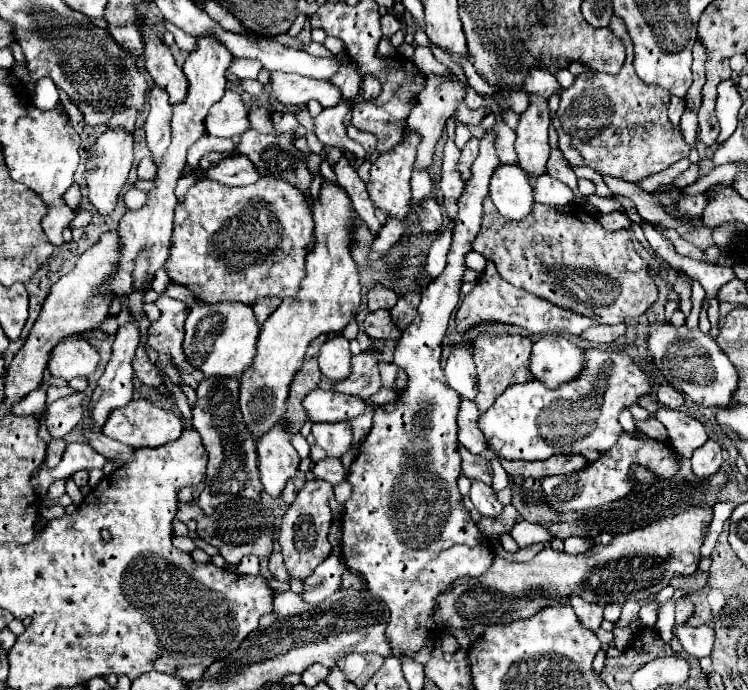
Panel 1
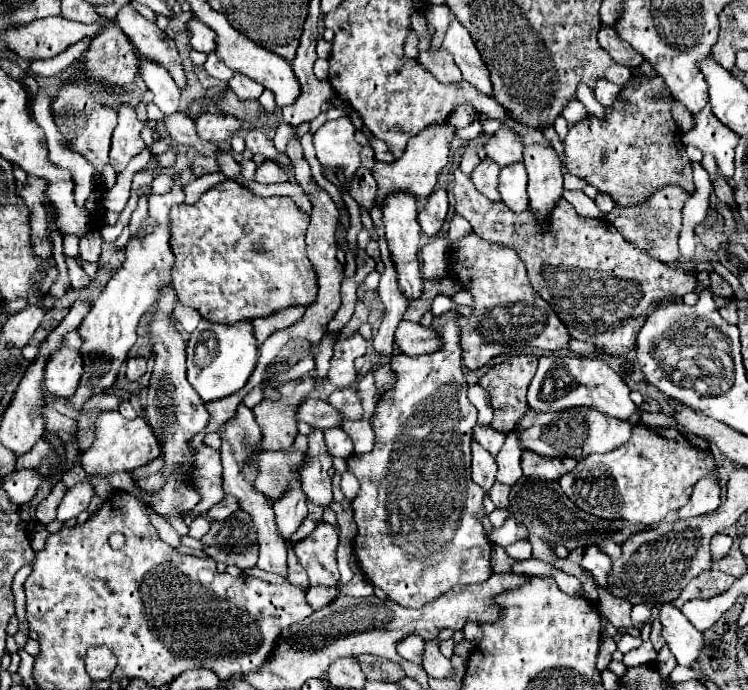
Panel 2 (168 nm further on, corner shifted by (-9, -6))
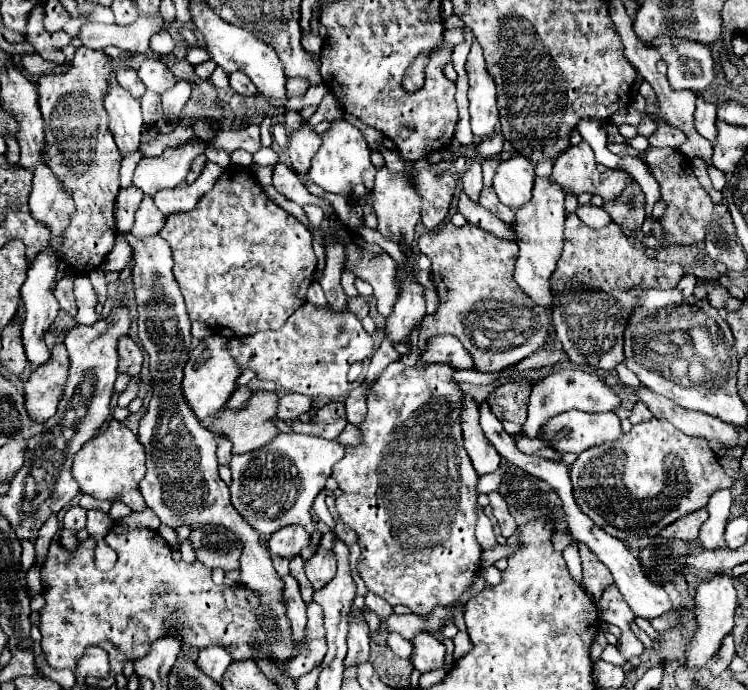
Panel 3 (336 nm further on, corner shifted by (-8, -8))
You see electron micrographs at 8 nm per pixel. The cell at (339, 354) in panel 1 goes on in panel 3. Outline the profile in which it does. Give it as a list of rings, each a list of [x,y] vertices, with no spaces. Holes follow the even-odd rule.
[[[305,302],[283,328],[257,332],[243,340],[233,338],[229,340],[229,350],[243,370],[253,368],[257,376],[279,382],[291,392],[333,400],[349,392],[347,370],[353,362],[371,358],[373,340],[351,312],[333,314],[327,306],[315,308]]]

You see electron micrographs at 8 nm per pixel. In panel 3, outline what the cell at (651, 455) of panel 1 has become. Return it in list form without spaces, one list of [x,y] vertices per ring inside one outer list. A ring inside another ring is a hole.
[[[657,418],[633,426],[615,442],[605,442],[581,452],[573,462],[569,474],[573,484],[573,496],[579,508],[589,514],[589,518],[595,520],[595,524],[601,526],[607,534],[627,544],[657,536],[667,524],[693,510],[703,508],[709,496],[717,492],[717,488],[731,488],[731,478],[723,472],[721,464],[717,464],[715,452],[709,448],[707,440],[691,438],[673,428],[669,422]]]

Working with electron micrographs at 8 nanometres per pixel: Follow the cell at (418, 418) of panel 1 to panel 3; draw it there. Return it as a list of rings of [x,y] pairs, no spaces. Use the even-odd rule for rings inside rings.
[[[403,362],[389,364],[377,382],[369,388],[367,394],[367,418],[359,426],[363,434],[363,444],[357,448],[347,446],[345,456],[333,466],[333,478],[337,480],[343,494],[335,500],[335,508],[339,512],[339,518],[357,532],[359,546],[361,546],[361,558],[359,558],[359,576],[367,584],[371,592],[387,600],[389,604],[403,604],[415,614],[427,614],[433,610],[433,606],[449,606],[457,602],[457,598],[467,592],[467,588],[473,584],[473,578],[481,570],[481,546],[475,540],[475,526],[477,526],[477,472],[471,466],[471,460],[463,448],[463,432],[461,432],[461,398],[465,396],[457,382],[453,382],[455,368],[449,368],[449,364],[427,364],[423,368],[405,366]]]

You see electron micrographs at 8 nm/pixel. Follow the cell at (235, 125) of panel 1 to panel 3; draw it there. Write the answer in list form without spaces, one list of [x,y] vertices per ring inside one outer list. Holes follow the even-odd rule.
[[[193,138],[189,144],[167,148],[161,156],[141,158],[133,174],[133,184],[149,196],[159,188],[175,188],[185,180],[191,162],[203,154],[203,150],[205,144],[199,138]]]

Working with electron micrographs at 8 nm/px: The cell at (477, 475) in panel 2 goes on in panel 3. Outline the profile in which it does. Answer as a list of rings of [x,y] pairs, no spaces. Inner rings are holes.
[[[469,394],[463,398],[463,412],[461,412],[461,426],[463,426],[463,444],[473,462],[473,468],[479,476],[495,472],[499,468],[501,456],[485,438],[479,426],[479,410],[477,404]]]

